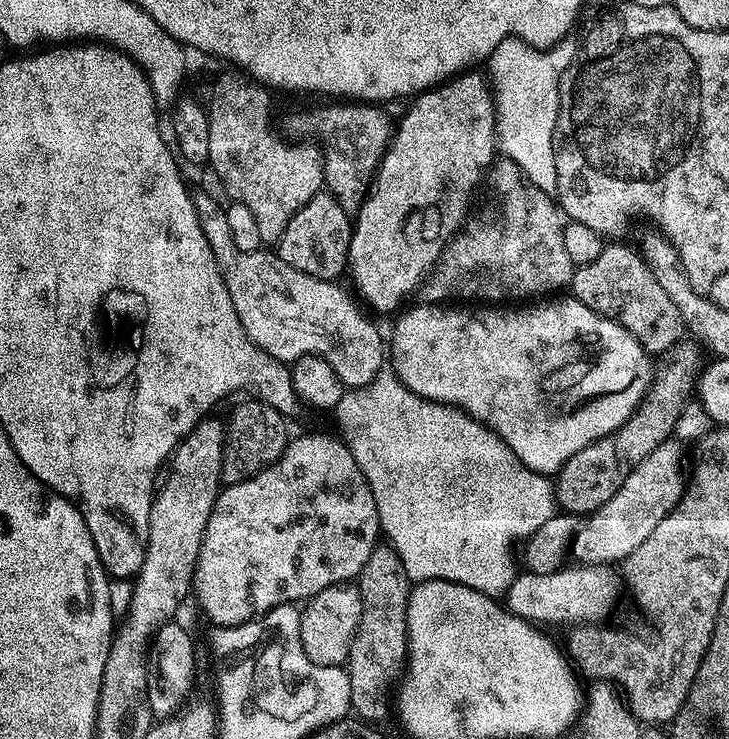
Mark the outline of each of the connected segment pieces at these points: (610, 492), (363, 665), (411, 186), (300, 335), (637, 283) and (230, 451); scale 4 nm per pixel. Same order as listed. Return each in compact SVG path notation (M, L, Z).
M668 368L657 375L643 403L636 413L612 435L578 450L574 458L570 458L560 467L554 476L554 495L559 511L571 514L577 518L587 517L598 511L630 478L634 466L642 462L658 446L669 439L668 436L676 428L680 415L684 412L684 403L688 400L688 391L694 388L694 380L687 376L680 368Z
M377 546L366 558L366 566L362 566L358 577L358 587L362 594L362 618L358 630L354 634L354 642L350 646L350 654L346 661L346 671L350 678L350 698L352 712L361 721L376 722L388 716L388 695L393 695L392 683L401 679L408 659L408 594L410 581L398 554L390 546Z
M465 70L446 80L442 84L437 84L435 88L429 88L427 92L421 92L411 101L412 104L404 112L400 124L395 125L391 140L388 141L388 148L384 152L383 158L380 160L380 166L376 169L376 175L372 177L371 185L368 189L368 195L360 204L360 211L355 213L354 227L352 229L352 237L350 238L350 250L348 251L347 271L352 272L352 280L356 283L355 291L360 291L359 299L363 301L369 309L377 308L380 312L392 312L412 291L419 289L421 285L428 280L430 273L440 263L441 256L448 246L448 241L461 231L460 228L464 224L464 219L468 216L468 211L472 208L472 199L476 196L476 187L484 180L484 171L488 167L493 167L494 161L498 156L498 145L496 142L496 101L494 92L490 87L489 81L486 79L483 71Z
M201 190L195 193L194 199L202 234L206 234L210 250L214 250L226 290L230 290L230 302L234 302L238 322L242 322L242 330L246 330L250 342L285 362L317 356L338 374L345 389L367 388L386 363L386 340L380 337L371 318L364 316L365 309L357 303L353 293L339 288L339 283L319 280L294 270L294 266L286 266L275 251L238 250L226 222L225 205L207 197Z
M605 243L602 254L598 254L594 262L581 264L573 271L570 292L599 316L615 320L634 334L634 338L638 338L638 342L650 354L664 352L674 347L680 339L685 339L686 329L682 314L678 314L678 306L674 306L666 290L658 286L658 278L654 278L650 266L646 266L635 247Z
M259 398L251 399L245 404L238 405L232 412L232 421L229 419L226 424L220 475L225 485L241 484L244 480L249 480L254 474L261 472L263 468L270 467L280 458L290 439L289 421L280 415L280 411Z

